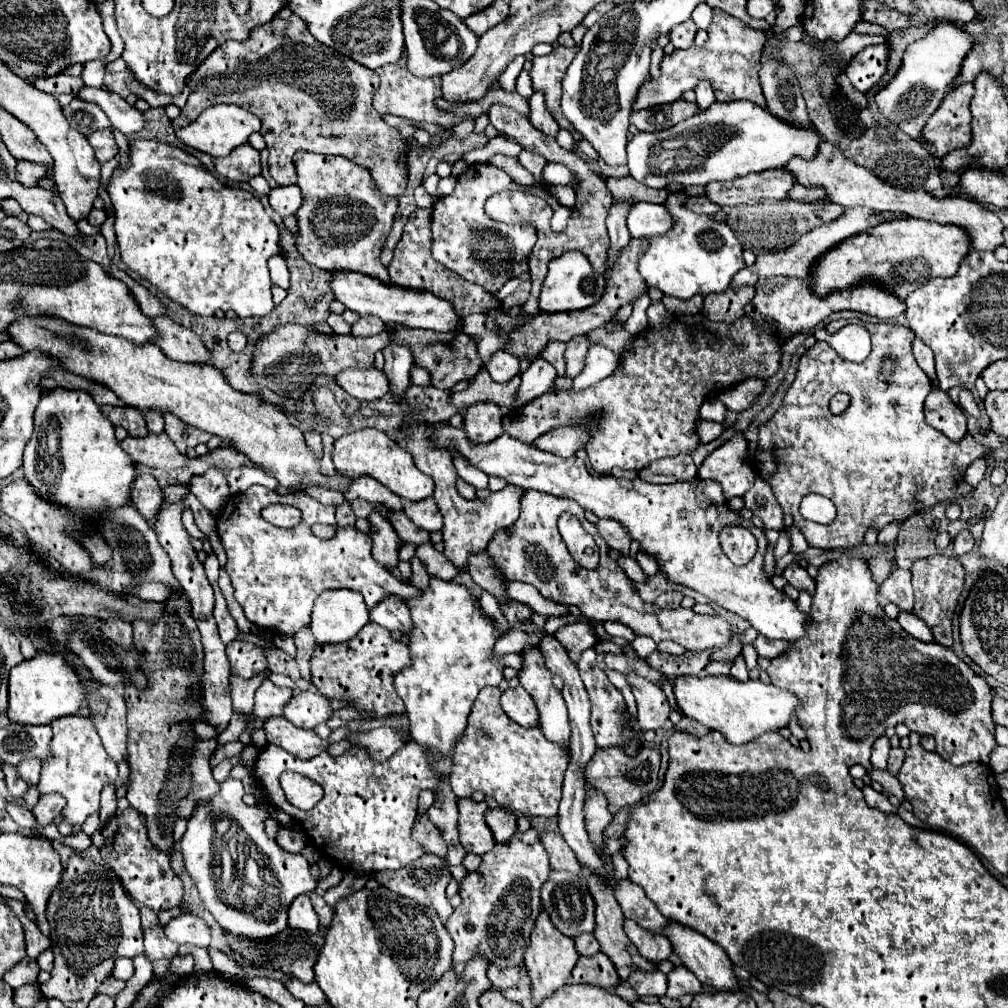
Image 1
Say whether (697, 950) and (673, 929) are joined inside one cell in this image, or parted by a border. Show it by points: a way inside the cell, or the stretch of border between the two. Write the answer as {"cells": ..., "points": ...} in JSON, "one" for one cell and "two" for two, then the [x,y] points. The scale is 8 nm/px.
{"cells":"one","points":[[686,939]]}

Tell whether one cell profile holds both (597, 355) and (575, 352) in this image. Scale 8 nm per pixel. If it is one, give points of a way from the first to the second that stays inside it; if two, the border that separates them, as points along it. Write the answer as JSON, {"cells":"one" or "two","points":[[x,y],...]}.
{"cells":"two","points":[[573,379],[575,377],[578,377],[578,374],[580,374],[580,372],[583,372],[585,357],[587,356],[589,347],[591,347],[593,343]]}

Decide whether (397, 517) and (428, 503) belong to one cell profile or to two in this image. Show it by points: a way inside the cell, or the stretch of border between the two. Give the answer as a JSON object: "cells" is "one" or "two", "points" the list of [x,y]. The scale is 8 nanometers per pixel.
{"cells":"two","points":[[403,511],[416,526],[423,528],[423,531],[431,533]]}

